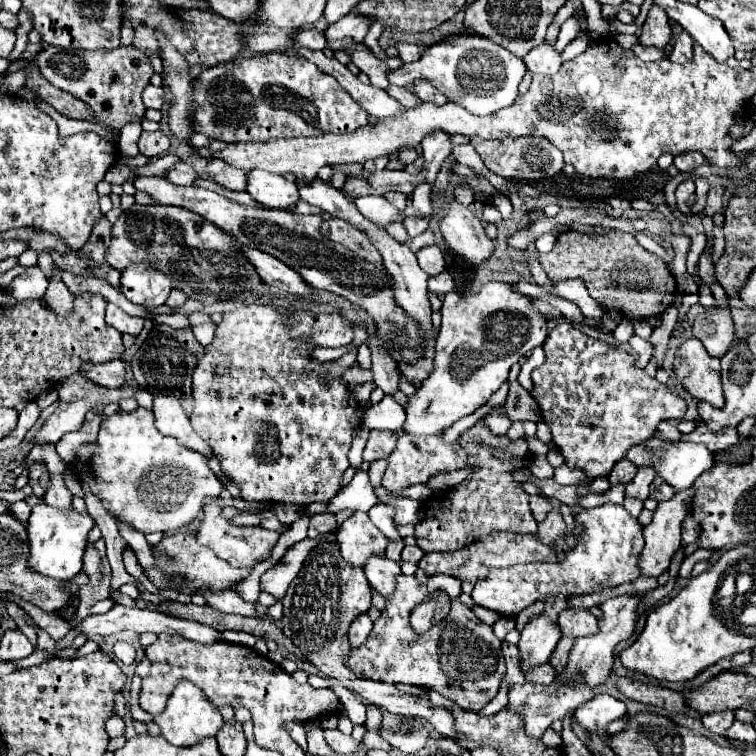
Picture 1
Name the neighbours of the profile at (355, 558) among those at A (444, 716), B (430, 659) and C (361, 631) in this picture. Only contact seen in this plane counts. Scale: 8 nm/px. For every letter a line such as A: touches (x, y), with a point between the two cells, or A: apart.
A: touches (345, 559)
B: apart
C: apart

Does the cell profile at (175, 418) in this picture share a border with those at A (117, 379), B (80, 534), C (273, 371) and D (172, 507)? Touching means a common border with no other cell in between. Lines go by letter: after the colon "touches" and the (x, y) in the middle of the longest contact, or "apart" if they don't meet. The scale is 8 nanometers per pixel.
A: apart
B: apart
C: touches (199, 435)
D: touches (174, 437)

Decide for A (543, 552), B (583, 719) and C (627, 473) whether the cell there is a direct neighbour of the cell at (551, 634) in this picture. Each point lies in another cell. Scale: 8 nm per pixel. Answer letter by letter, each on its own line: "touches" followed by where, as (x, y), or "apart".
A: apart
B: apart
C: apart

